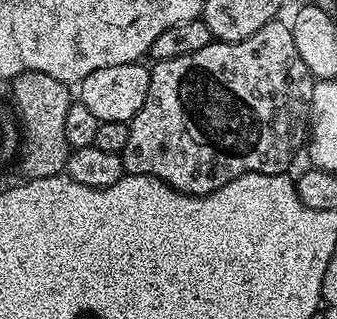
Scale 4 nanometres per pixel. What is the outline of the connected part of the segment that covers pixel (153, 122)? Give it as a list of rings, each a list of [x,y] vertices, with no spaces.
[[[282,20],[264,24],[264,28],[260,28],[260,32],[252,32],[248,40],[239,42],[212,40],[197,52],[188,52],[188,56],[176,56],[172,60],[154,62],[150,66],[150,83],[148,96],[144,96],[144,108],[140,108],[140,112],[136,112],[136,116],[129,123],[128,144],[124,144],[121,153],[123,171],[127,174],[152,176],[159,183],[191,196],[211,194],[224,188],[224,184],[245,174],[286,174],[289,171],[290,161],[298,154],[298,149],[301,151],[308,142],[310,105],[315,81],[312,72],[308,72],[308,64],[304,64],[304,60],[300,60],[300,52],[296,52],[296,40],[292,40],[289,25],[285,21],[282,23]]]

